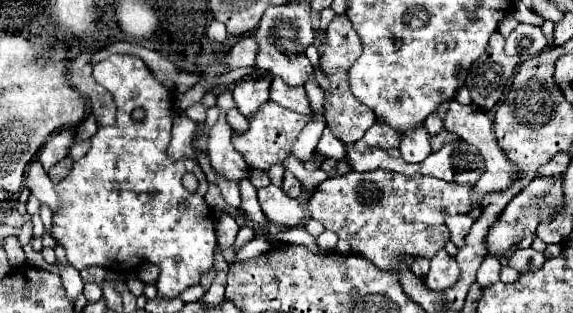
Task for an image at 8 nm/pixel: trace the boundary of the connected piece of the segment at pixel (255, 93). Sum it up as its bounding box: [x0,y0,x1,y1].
[232,75,270,117]

